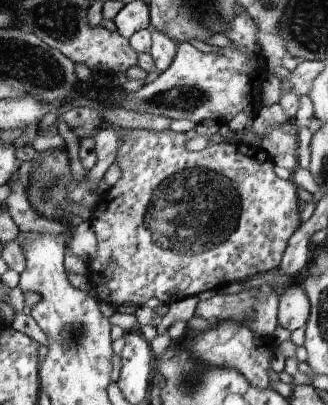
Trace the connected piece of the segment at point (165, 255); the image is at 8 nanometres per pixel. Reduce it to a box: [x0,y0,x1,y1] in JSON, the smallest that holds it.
[87,127,302,307]

